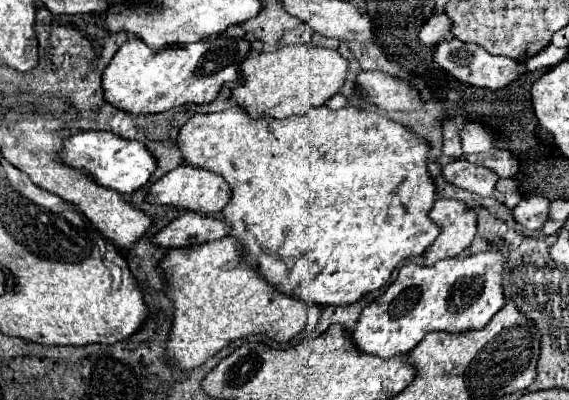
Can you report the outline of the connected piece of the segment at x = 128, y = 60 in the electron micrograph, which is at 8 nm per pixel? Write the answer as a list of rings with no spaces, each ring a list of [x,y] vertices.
[[[130,38],[102,72],[104,100],[132,116],[158,114],[182,104],[208,104],[224,82],[240,80],[240,64],[248,52],[250,44],[244,38],[210,38],[166,50],[150,50],[140,38]]]

